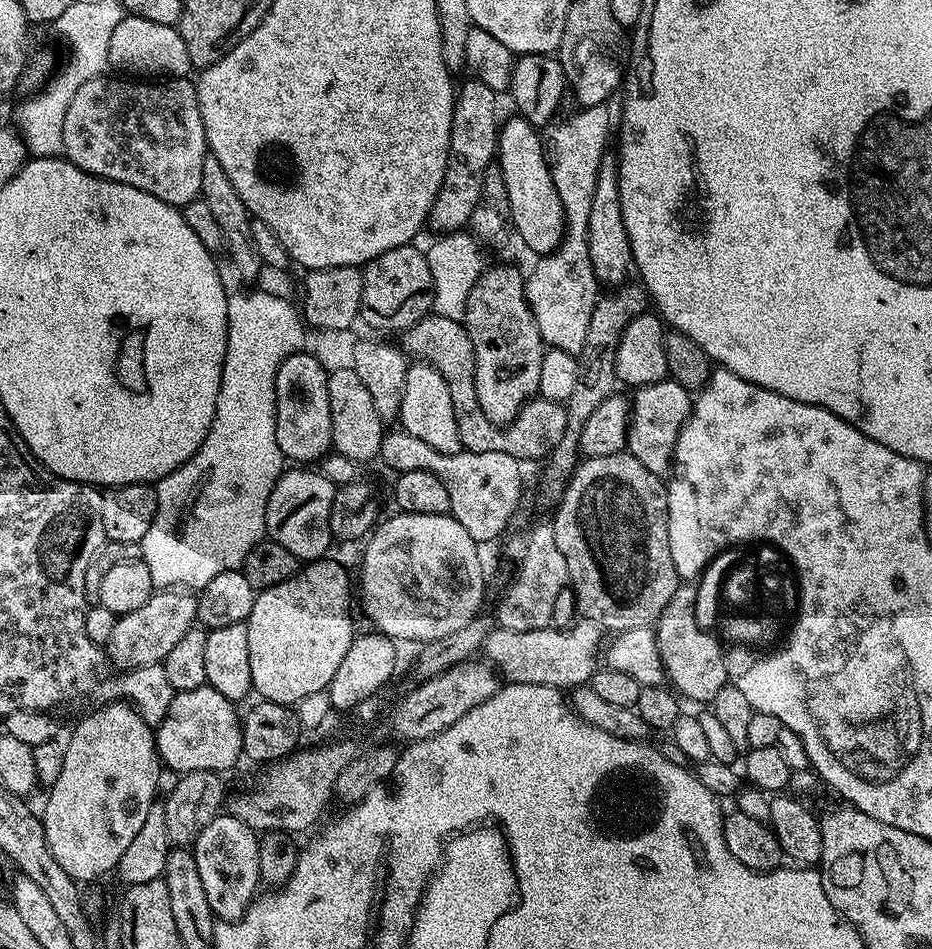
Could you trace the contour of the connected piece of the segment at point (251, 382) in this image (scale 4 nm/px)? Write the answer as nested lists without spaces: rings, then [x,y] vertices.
[[[232,292],[228,298],[228,341],[226,342],[226,358],[222,366],[222,382],[220,383],[220,393],[216,403],[216,413],[214,422],[202,442],[202,446],[192,457],[184,463],[181,468],[175,468],[169,476],[163,476],[162,479],[155,481],[156,497],[158,498],[158,511],[154,514],[154,522],[150,522],[150,530],[139,542],[140,559],[146,562],[146,567],[150,569],[150,578],[157,589],[176,588],[179,586],[184,590],[199,590],[210,582],[210,578],[218,578],[226,570],[237,570],[243,565],[244,559],[250,554],[250,550],[255,544],[265,539],[266,529],[264,526],[264,515],[268,499],[272,493],[272,488],[276,485],[276,479],[279,478],[282,471],[282,457],[280,447],[276,441],[276,375],[278,366],[286,358],[290,358],[296,352],[305,347],[304,332],[306,325],[302,319],[301,313],[288,300],[283,300],[280,296],[275,296],[272,292]]]

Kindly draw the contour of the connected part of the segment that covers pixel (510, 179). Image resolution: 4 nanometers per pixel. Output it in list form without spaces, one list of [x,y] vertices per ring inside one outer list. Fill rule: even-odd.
[[[513,115],[513,120],[505,119],[498,137],[498,167],[502,178],[506,182],[506,194],[510,194],[510,214],[515,235],[520,235],[520,240],[536,252],[537,257],[542,257],[552,252],[562,242],[564,237],[564,211],[562,198],[558,198],[558,190],[554,190],[554,178],[548,169],[548,157],[544,155],[544,140],[541,133],[523,116]]]

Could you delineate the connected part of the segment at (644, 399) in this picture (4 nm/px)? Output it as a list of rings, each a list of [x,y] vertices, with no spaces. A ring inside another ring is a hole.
[[[671,378],[642,386],[631,393],[626,450],[631,456],[638,458],[638,462],[642,462],[642,466],[646,466],[650,474],[661,478],[669,475],[680,431],[688,421],[688,415],[692,413],[692,406],[690,393]]]

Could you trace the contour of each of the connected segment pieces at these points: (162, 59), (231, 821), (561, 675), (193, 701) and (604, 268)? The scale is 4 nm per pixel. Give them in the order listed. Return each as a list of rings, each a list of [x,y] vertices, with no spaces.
[[[131,14],[122,18],[111,35],[108,63],[120,71],[117,73],[131,74],[136,78],[184,78],[193,71],[179,27],[150,22],[150,18],[138,18]]]
[[[227,814],[215,816],[210,826],[198,834],[194,845],[198,874],[206,890],[206,902],[210,902],[210,910],[217,921],[238,920],[252,905],[258,892],[256,887],[262,884],[258,870],[259,849],[260,841],[254,829]]]
[[[581,619],[579,623],[568,629],[556,628],[557,626],[549,626],[542,630],[506,630],[499,626],[493,627],[484,640],[483,659],[510,684],[537,684],[561,690],[587,685],[598,667],[598,657],[602,652],[602,640],[600,644],[602,630],[589,620]]]
[[[207,686],[202,688],[195,688],[194,690],[186,690],[185,692],[175,693],[170,702],[170,710],[166,710],[166,718],[162,718],[162,722],[155,725],[154,735],[156,738],[156,751],[160,753],[160,758],[165,769],[173,768],[176,774],[183,774],[185,772],[193,772],[194,770],[210,770],[211,772],[219,772],[221,774],[227,773],[227,768],[235,766],[239,760],[242,760],[242,753],[244,751],[244,730],[242,727],[242,716],[238,711],[236,713],[237,705],[233,701],[222,698],[222,694],[218,694],[218,690],[209,688]]]
[[[605,154],[602,158],[602,166],[598,170],[598,190],[594,190],[594,202],[590,209],[590,226],[588,227],[590,262],[594,266],[597,280],[604,286],[623,285],[629,279],[628,271],[631,273],[634,268],[630,238],[626,234],[626,222],[622,222],[619,181],[620,169],[617,157]]]

